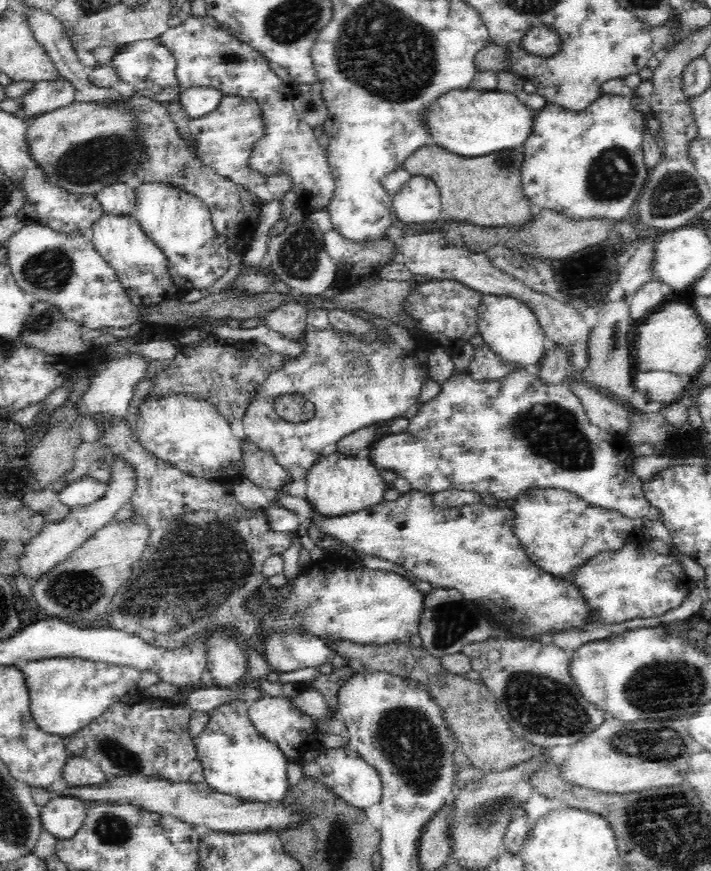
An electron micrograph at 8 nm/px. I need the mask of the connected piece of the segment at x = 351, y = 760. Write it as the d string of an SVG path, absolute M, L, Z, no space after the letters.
M328 748L321 750L311 761L301 760L302 772L322 779L324 783L336 788L348 803L360 808L372 808L374 804L381 802L383 782L380 771L375 766L368 765L368 762L361 758L355 751L344 748Z

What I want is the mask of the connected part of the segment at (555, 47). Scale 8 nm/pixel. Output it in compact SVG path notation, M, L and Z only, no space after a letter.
M536 21L521 34L519 45L529 55L550 58L562 52L564 37L554 23Z

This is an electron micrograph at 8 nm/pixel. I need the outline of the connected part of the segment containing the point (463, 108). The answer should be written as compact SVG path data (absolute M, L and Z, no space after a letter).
M471 86L437 94L421 108L418 117L432 144L461 157L479 157L494 150L520 147L533 125L533 116L520 96L499 90L476 90Z

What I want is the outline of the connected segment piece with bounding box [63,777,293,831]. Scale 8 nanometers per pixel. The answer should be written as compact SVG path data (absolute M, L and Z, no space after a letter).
M118 777L104 786L66 788L63 794L82 797L85 801L112 799L121 803L136 803L152 812L175 814L177 818L182 818L189 824L206 826L210 831L264 830L266 826L273 826L280 830L281 826L286 826L293 821L292 814L282 802L247 801L231 794L218 792L202 783L170 782L146 779L146 777Z

